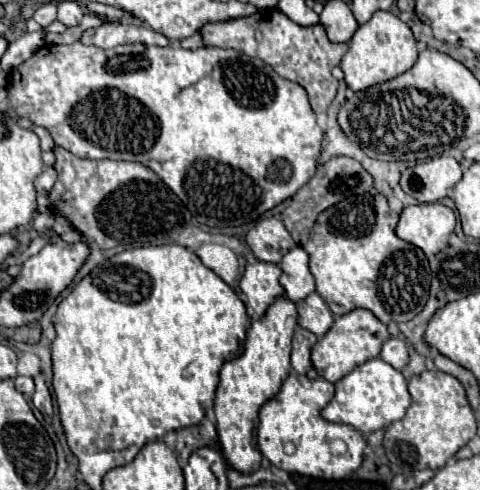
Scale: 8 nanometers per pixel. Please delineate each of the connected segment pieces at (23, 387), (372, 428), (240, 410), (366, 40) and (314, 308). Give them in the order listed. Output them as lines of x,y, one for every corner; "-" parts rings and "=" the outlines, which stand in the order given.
18,376
16,378
16,390
22,392
26,398
30,398
34,392
34,380
30,376
=
372,358
356,366
348,376
336,382
336,394
330,400
330,404
322,410
322,416
328,422
350,424
360,432
370,434
400,420
406,414
410,404
412,404
412,398
402,372
392,368
388,362
380,358
=
280,296
268,312
252,322
248,338
244,344
244,354
228,360
220,370
220,384
216,390
214,412
218,420
218,440
222,444
222,454
230,468
238,472
252,474
260,468
262,452
256,444
256,418
258,410
280,390
280,384
290,374
290,352
292,352
292,334
296,328
296,306
=
380,10
366,24
360,24
352,40
348,42
348,52
344,54
340,68
344,70
344,80
352,90
366,90
374,84
382,84
392,80
406,70
410,70
418,58
416,38
406,22
402,22
396,14
=
318,292
298,302
298,324
314,332
318,338
328,332
332,322
334,322
334,316

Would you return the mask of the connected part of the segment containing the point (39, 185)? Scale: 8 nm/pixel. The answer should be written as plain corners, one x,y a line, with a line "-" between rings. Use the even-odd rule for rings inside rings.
46,166
44,172
34,180
34,188
36,188
38,194
48,194
52,190
54,182
56,182
56,170
50,168
50,166

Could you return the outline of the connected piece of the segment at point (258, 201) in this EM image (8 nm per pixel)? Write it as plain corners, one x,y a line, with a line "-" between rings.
74,42
68,46
48,44
36,50
24,64
10,70
6,88
8,88
8,100
12,108
16,110
16,114
20,118
28,118
36,126
46,128
52,134
56,146
62,146
80,158
130,160
130,162
140,162
148,166
186,204
192,216
200,224
206,224
206,226
242,226
246,222
256,222
264,212
272,210
286,198
292,198
316,174
316,168
318,168
318,158
322,150
320,146
322,130
316,124
316,114
308,102
306,90
300,84
278,76
274,68
264,64
262,60
250,58
236,50
228,50
228,48
184,50
184,48
172,48
172,46
160,48
160,46
144,46
144,44
126,44
126,46
104,50
96,46
86,46
82,42

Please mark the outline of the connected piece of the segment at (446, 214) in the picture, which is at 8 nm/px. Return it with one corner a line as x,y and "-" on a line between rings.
432,202
432,204
416,204
406,206
400,214
400,222
396,234
416,244
424,250
424,254
438,254
448,246
448,236
456,228
456,216
452,208

